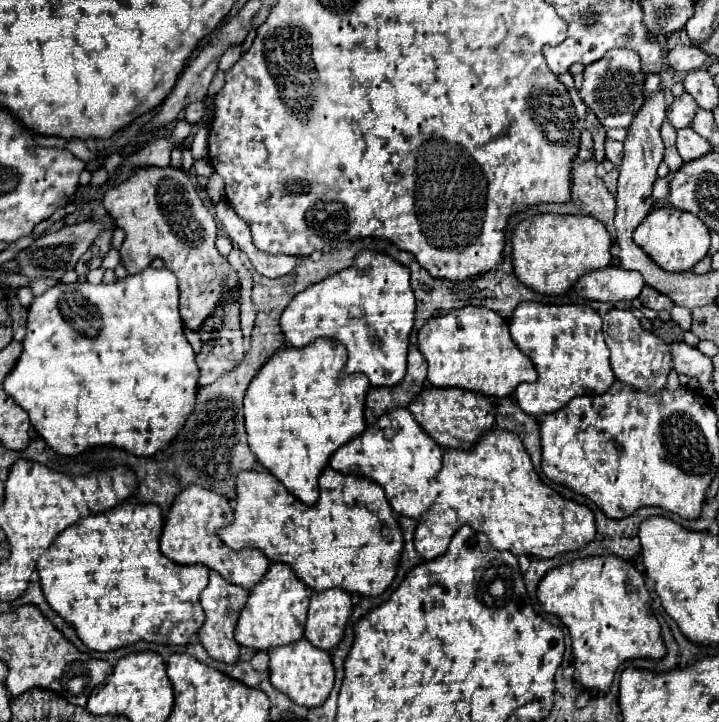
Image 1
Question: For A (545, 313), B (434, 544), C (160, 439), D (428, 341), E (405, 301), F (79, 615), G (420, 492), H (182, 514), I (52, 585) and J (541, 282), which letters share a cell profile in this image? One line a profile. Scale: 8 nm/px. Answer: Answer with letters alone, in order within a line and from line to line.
A
B
C
D
E
F I
G
H
J

